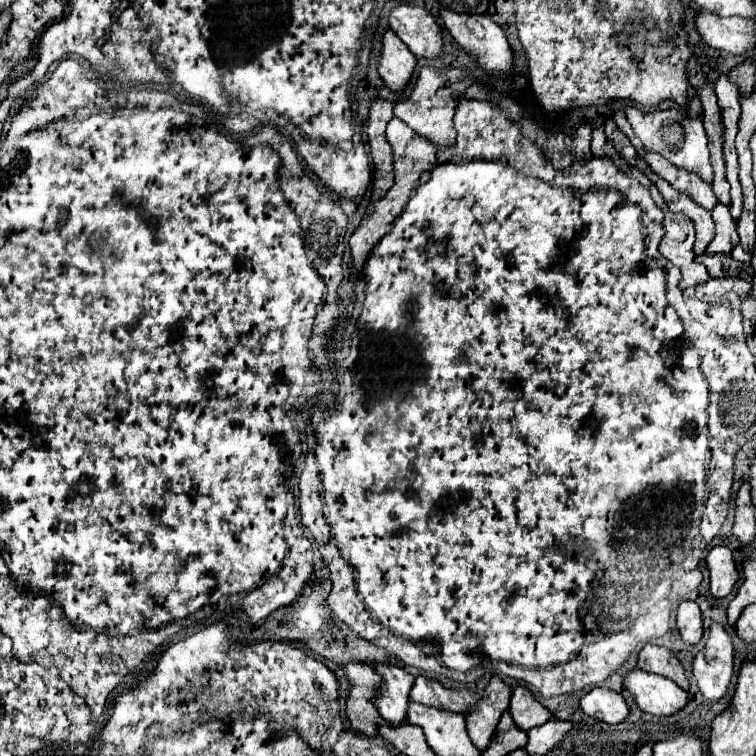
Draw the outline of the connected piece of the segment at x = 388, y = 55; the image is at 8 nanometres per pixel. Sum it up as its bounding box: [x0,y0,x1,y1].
[377,29,415,91]

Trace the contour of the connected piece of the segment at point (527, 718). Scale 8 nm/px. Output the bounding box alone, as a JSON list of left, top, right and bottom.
[509,685,551,731]

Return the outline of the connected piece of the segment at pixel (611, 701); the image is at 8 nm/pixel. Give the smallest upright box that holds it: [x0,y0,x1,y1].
[579,687,629,725]

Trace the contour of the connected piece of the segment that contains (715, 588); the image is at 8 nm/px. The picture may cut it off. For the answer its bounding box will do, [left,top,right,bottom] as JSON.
[707,547,737,599]

